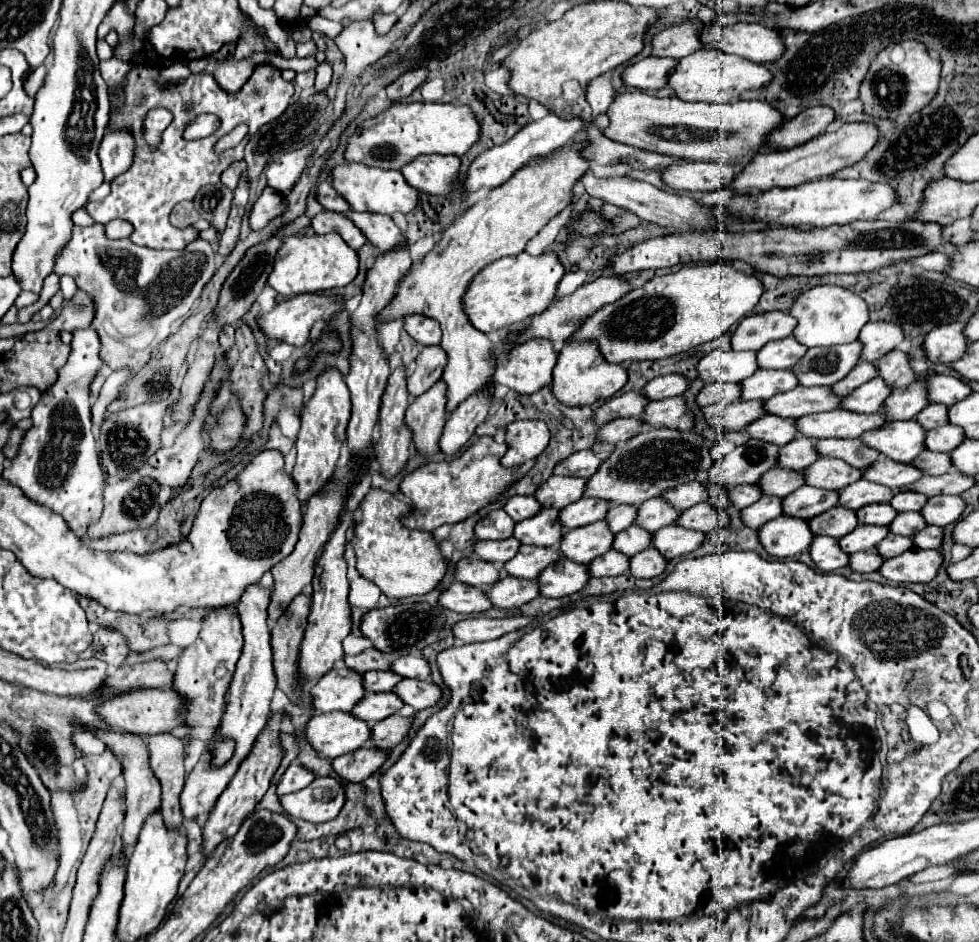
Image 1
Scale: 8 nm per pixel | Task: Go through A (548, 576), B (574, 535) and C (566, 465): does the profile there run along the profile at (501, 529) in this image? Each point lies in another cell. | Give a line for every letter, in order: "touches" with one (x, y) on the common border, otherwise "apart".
A: apart
B: apart
C: apart

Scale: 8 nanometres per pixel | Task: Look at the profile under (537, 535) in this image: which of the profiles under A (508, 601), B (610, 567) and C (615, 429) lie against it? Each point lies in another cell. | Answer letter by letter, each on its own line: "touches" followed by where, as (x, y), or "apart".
A: apart
B: apart
C: apart

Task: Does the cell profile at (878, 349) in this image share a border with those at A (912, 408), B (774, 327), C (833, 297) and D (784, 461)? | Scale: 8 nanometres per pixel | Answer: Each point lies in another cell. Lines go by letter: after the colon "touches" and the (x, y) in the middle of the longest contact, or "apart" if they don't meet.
A: apart
B: apart
C: touches (862, 328)
D: apart

